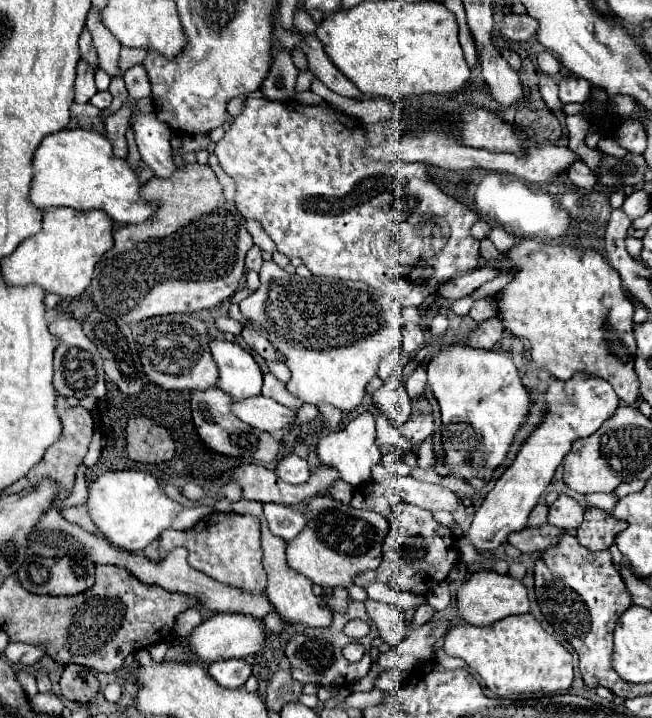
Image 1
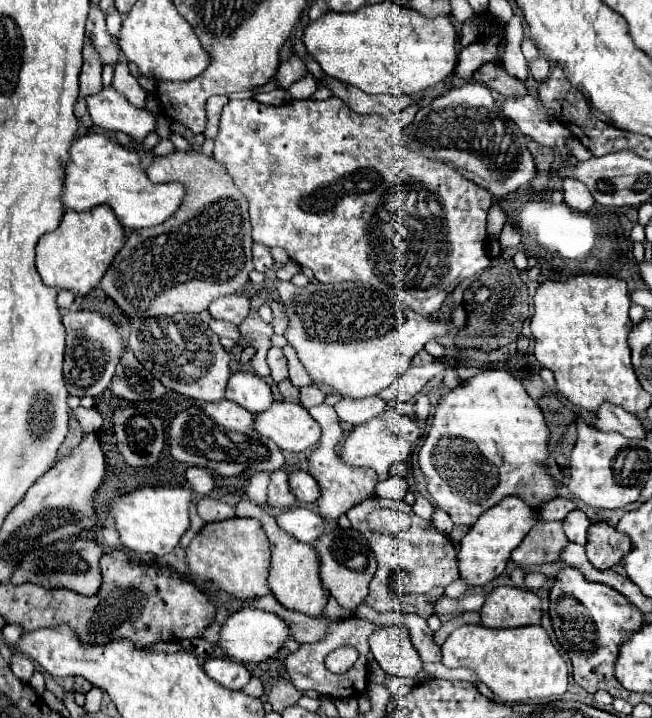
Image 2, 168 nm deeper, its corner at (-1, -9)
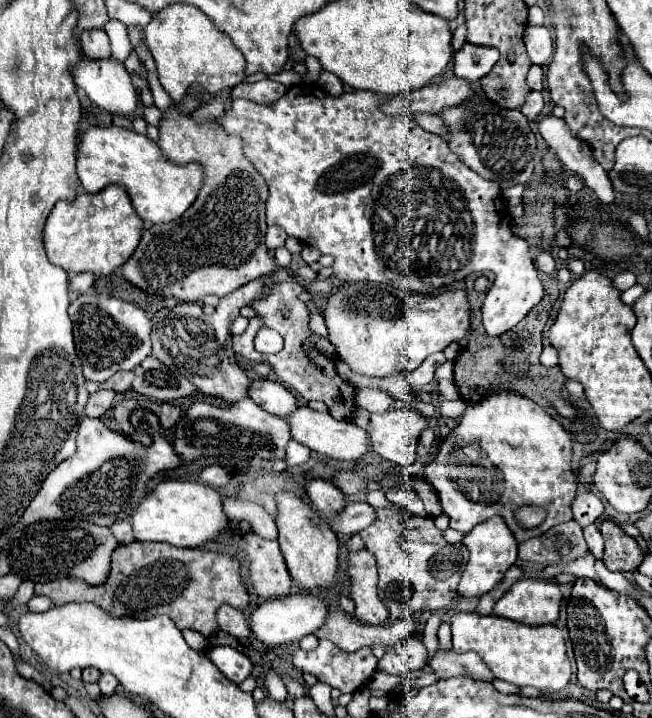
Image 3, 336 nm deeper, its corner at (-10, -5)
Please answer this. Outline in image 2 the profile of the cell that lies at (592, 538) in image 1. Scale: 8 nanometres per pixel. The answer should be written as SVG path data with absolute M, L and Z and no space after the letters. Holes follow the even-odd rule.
M592 523L588 531L588 543L586 543L586 553L588 561L604 571L622 561L622 557L632 549L628 535L618 533L614 527L608 523Z

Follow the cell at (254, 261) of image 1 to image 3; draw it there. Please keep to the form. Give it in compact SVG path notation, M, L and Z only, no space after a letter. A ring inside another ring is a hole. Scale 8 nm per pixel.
M269 227L267 237L265 237L265 245L269 251L275 251L277 247L283 247L285 239L287 239L287 233L281 227Z

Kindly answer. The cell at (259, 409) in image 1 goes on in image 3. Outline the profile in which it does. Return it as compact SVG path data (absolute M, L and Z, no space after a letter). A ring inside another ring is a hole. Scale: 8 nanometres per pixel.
M307 405L297 407L293 415L287 415L291 439L299 441L301 445L307 445L311 451L323 453L327 457L339 459L339 461L359 461L369 451L369 437L365 429L353 425L351 421L337 421L329 413L317 413L309 409Z

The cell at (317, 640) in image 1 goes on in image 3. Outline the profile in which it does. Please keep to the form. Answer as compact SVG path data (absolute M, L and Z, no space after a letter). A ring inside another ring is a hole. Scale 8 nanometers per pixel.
M327 639L319 641L317 649L313 649L313 651L297 649L297 651L293 653L291 661L293 661L293 665L295 665L301 673L311 673L311 675L315 675L321 683L327 683L327 685L339 689L341 693L355 693L357 689L361 689L361 687L369 681L369 677L371 677L371 675L375 673L375 669L377 669L377 657L373 655L371 647L363 647L363 649L355 651L355 653L343 653L341 649L337 649L337 647L335 647L331 641L327 641Z

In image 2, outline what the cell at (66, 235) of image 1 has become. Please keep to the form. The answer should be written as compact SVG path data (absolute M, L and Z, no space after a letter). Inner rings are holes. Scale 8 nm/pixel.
M98 205L88 211L66 209L58 229L38 239L36 269L46 285L70 289L76 295L86 295L100 283L124 241L124 227L118 223L114 211L108 205Z

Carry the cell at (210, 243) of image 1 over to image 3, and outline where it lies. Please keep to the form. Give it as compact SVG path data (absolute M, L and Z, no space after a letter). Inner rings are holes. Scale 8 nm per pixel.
M175 107L161 119L159 127L159 147L167 161L187 165L187 163L199 163L203 167L205 179L203 187L195 199L195 203L189 207L189 211L171 223L165 225L149 225L143 231L143 237L135 249L135 253L129 257L129 261L121 267L123 277L139 287L141 291L153 295L153 297L173 297L185 303L201 303L205 295L217 295L225 297L231 291L243 287L249 281L255 281L259 277L265 277L273 273L275 261L269 255L263 235L267 231L265 225L265 201L267 201L267 185L263 177L255 171L253 163L245 159L243 155L243 143L237 135L227 135L223 127L215 123L195 123L189 115L179 113Z

